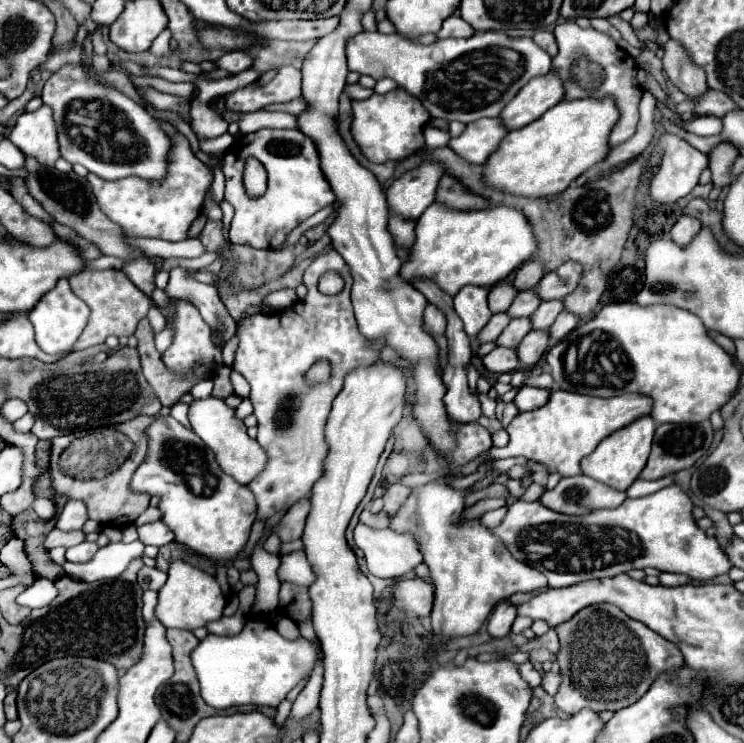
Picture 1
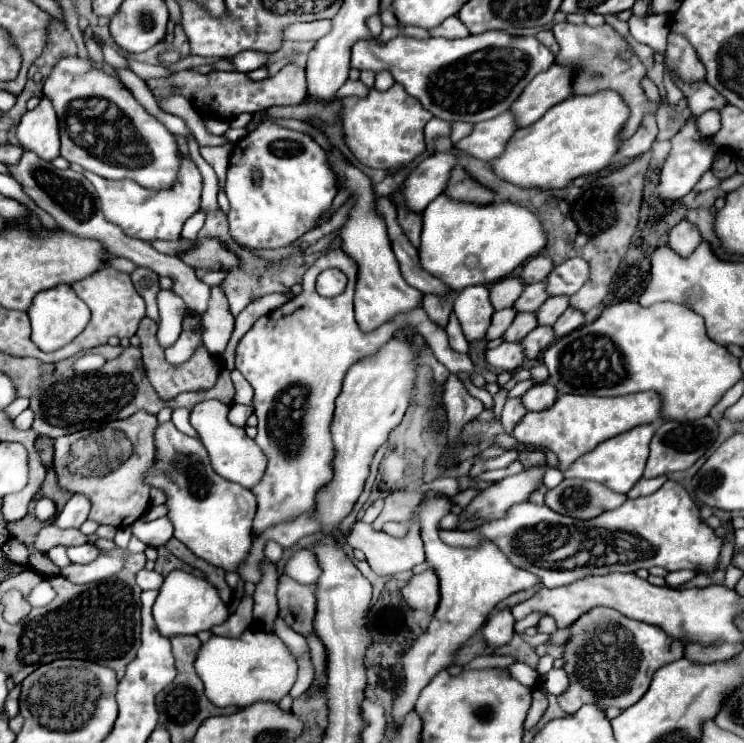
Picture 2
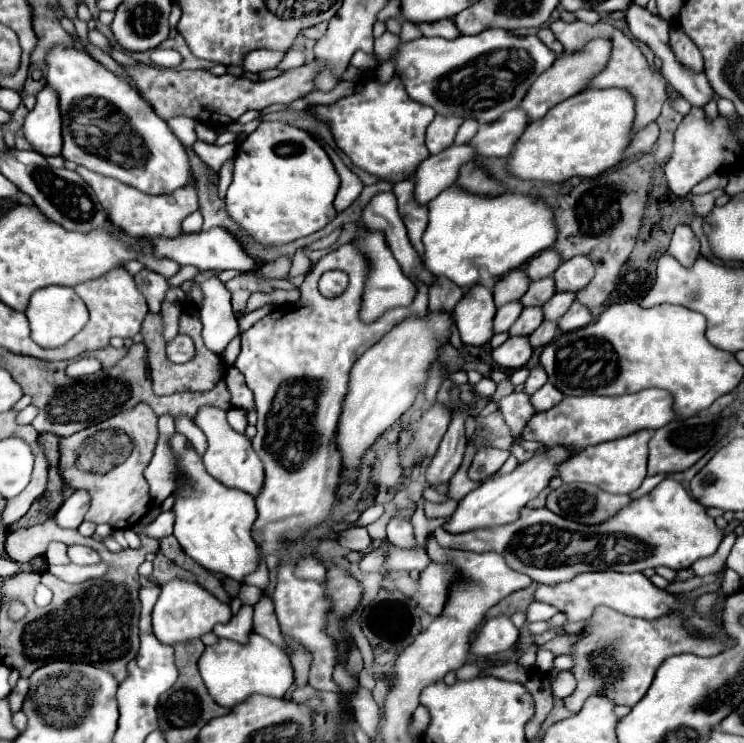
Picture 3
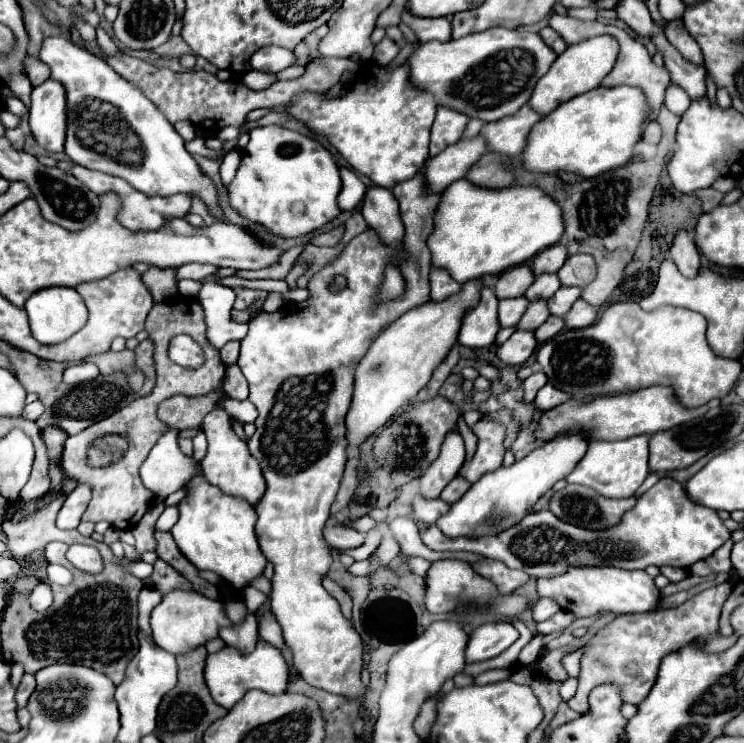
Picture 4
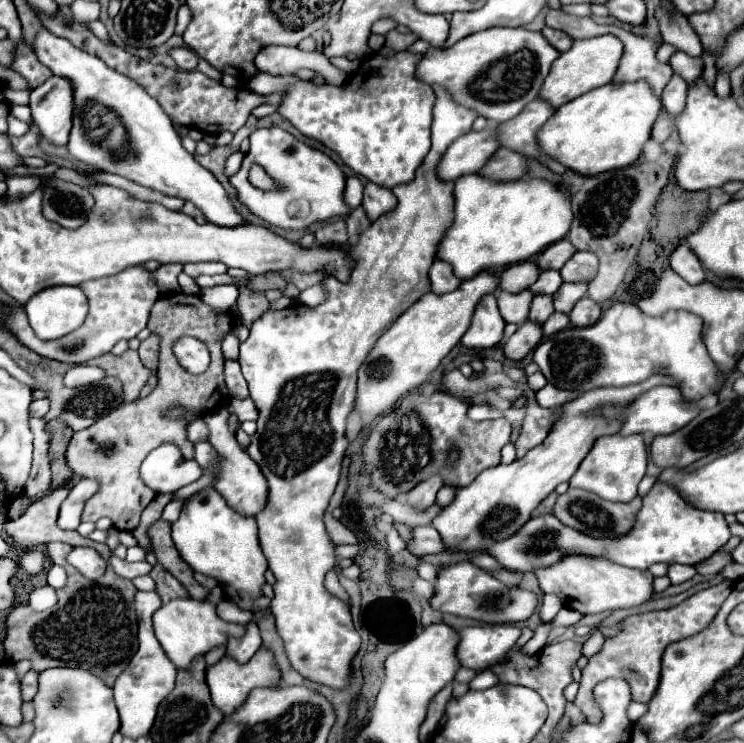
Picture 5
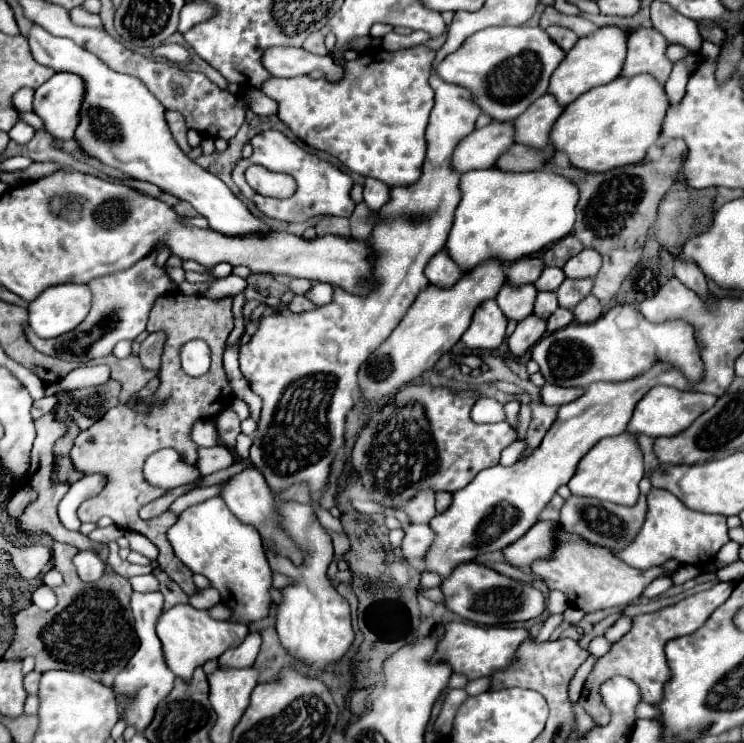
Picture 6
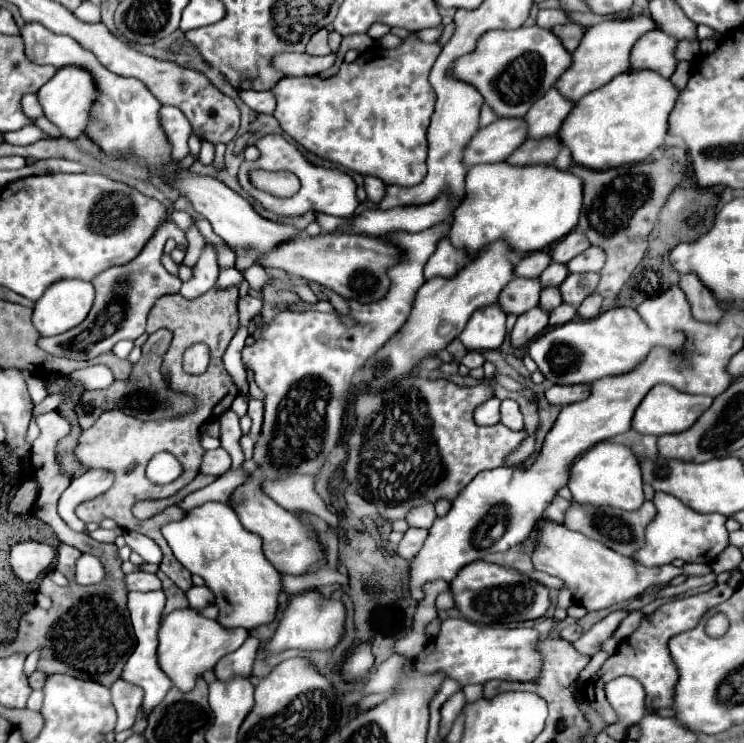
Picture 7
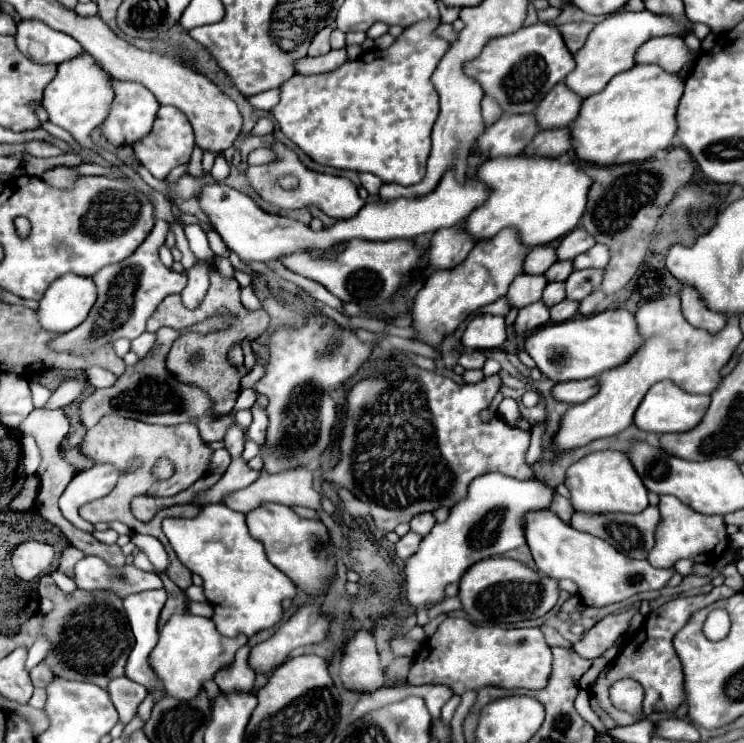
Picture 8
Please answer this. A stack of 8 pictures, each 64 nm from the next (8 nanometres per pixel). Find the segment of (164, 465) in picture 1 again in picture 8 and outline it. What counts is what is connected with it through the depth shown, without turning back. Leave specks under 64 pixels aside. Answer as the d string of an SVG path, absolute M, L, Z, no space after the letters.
M206 504L196 518L164 518L162 528L174 552L178 554L180 562L188 566L194 574L200 574L204 578L204 594L206 594L206 600L214 606L212 620L220 634L228 638L246 634L248 638L252 638L260 630L268 630L282 620L282 614L284 614L282 600L294 598L296 586L284 572L274 568L262 544L250 536L246 526L246 516L242 512L234 512L224 504Z

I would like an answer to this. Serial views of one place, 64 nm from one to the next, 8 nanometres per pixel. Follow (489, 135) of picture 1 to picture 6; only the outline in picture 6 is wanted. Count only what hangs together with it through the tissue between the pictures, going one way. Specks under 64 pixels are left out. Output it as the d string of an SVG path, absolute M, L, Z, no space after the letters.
M552 94L540 96L528 106L524 116L518 116L514 120L516 142L528 144L534 148L546 148L548 134L562 112L564 112L564 106L558 104L558 100Z

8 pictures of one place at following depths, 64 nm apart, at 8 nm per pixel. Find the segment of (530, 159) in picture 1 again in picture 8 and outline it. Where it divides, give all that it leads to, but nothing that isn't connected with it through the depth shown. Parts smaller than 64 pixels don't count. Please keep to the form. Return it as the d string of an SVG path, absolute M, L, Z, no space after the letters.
M636 64L628 72L614 76L602 92L584 98L584 108L580 116L570 124L570 134L576 140L576 156L582 162L610 166L610 164L648 160L658 150L666 150L678 130L676 110L682 94L684 94L684 80L678 74L668 74L656 64Z

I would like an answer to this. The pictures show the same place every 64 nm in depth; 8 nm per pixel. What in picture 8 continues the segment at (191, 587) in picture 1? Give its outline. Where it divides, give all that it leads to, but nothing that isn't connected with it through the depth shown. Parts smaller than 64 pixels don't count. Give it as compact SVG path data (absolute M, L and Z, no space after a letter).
M190 612L174 614L160 630L160 640L150 654L150 666L162 682L162 696L170 696L176 700L194 700L204 684L208 680L214 680L218 670L228 668L234 662L238 648L242 648L246 642L246 636L220 636L210 618L194 616Z

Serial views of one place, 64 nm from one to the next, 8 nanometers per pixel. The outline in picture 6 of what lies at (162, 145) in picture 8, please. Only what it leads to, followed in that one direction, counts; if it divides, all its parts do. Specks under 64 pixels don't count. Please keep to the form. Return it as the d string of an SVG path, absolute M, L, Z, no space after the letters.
M166 111L165 112L166 122L168 122L168 128L176 140L176 144L182 148L184 154L190 152L190 146L187 142L188 127L186 126L183 116L177 111Z

